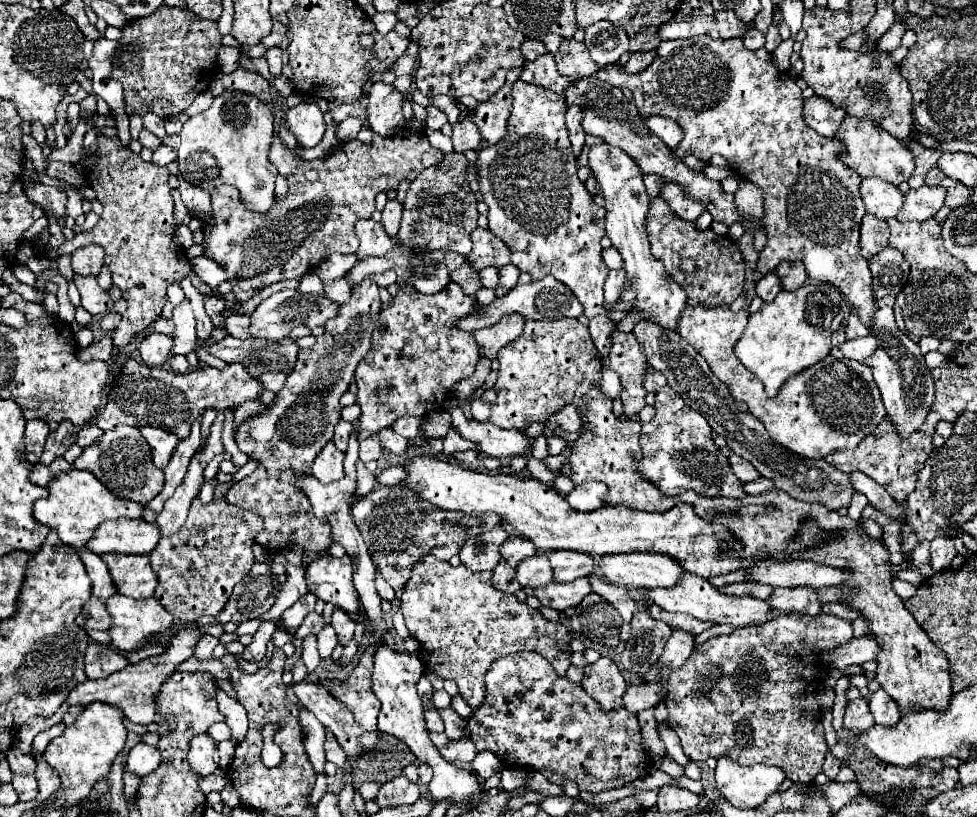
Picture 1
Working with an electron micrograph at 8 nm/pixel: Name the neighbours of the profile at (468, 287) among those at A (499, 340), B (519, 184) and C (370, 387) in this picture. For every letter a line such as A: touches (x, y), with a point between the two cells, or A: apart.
A: apart
B: apart
C: touches (461, 289)

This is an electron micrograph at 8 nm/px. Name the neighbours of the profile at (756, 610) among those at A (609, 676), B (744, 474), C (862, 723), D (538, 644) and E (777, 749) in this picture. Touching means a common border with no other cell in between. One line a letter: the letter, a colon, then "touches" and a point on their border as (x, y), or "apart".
A: apart
B: apart
C: apart
D: apart
E: touches (755, 624)

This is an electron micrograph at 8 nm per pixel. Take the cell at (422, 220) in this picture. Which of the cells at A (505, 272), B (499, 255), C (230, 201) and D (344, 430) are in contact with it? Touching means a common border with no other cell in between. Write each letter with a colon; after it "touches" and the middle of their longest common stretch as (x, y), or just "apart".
A: apart
B: touches (471, 240)
C: touches (427, 168)
D: apart

